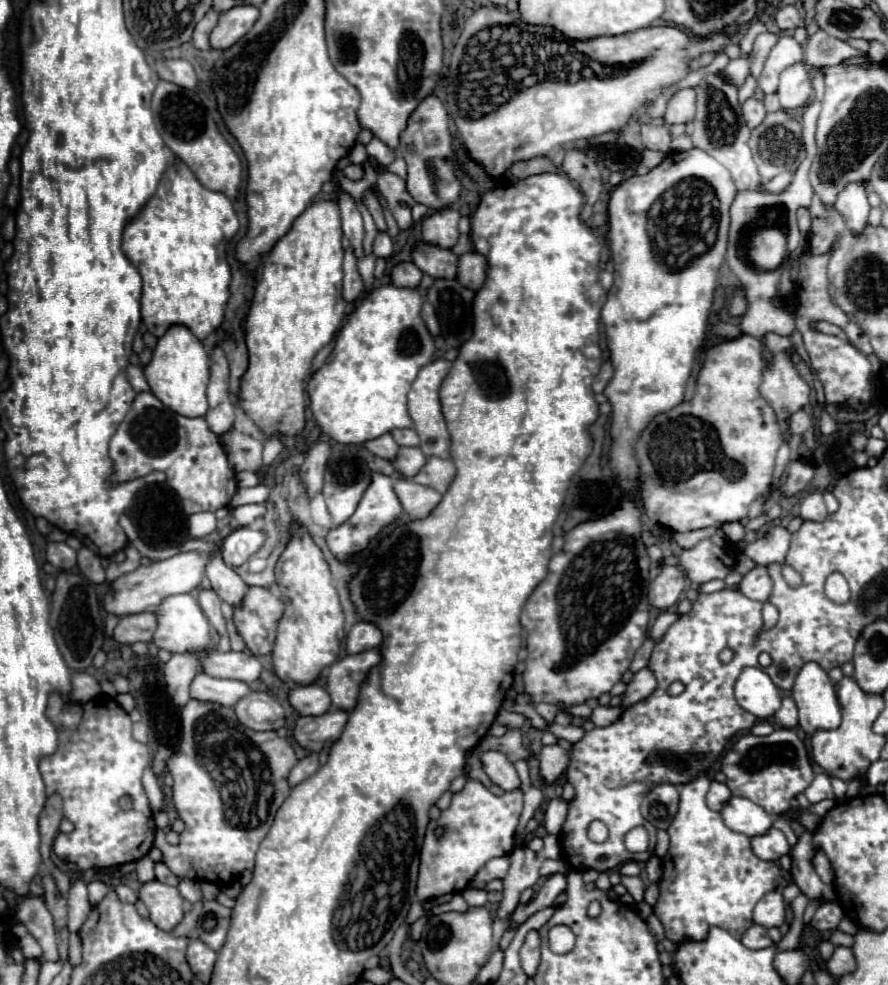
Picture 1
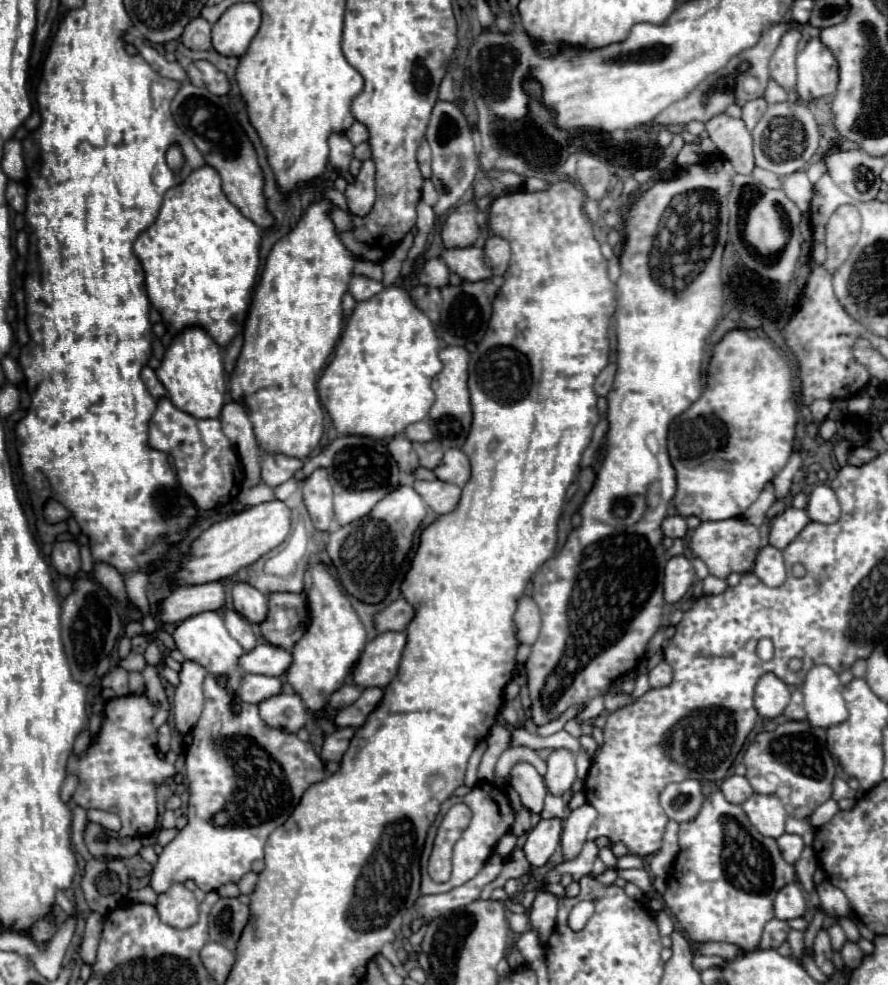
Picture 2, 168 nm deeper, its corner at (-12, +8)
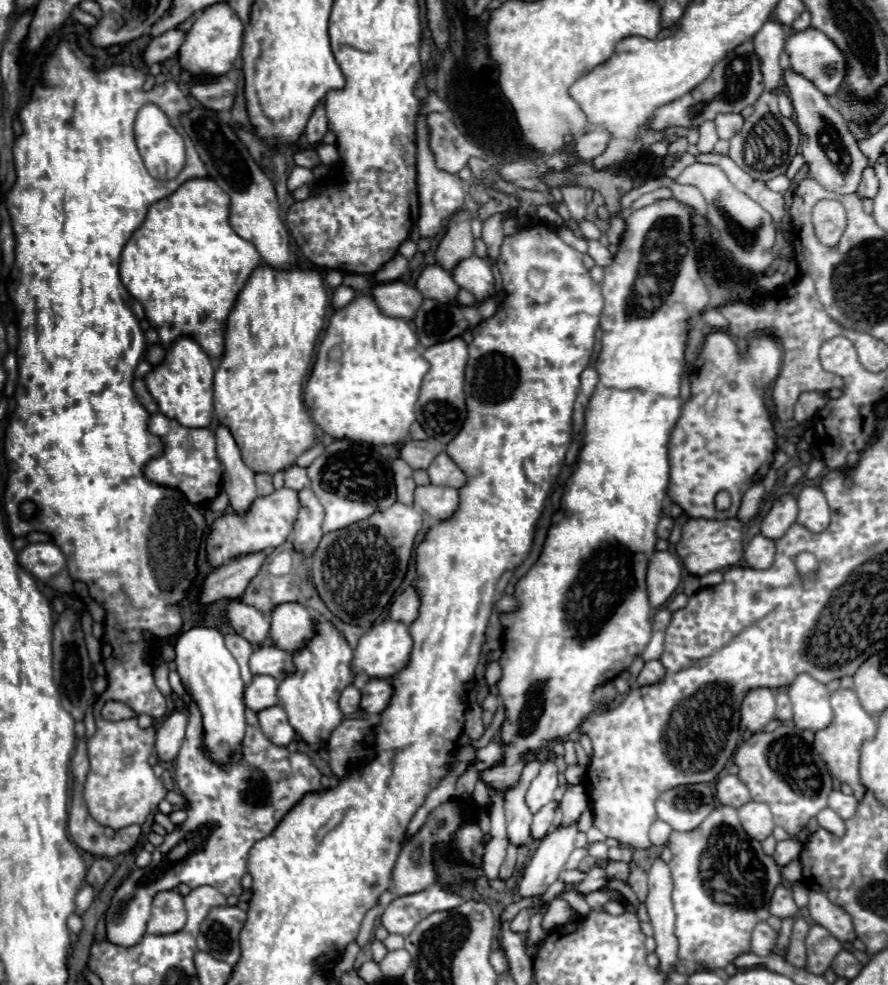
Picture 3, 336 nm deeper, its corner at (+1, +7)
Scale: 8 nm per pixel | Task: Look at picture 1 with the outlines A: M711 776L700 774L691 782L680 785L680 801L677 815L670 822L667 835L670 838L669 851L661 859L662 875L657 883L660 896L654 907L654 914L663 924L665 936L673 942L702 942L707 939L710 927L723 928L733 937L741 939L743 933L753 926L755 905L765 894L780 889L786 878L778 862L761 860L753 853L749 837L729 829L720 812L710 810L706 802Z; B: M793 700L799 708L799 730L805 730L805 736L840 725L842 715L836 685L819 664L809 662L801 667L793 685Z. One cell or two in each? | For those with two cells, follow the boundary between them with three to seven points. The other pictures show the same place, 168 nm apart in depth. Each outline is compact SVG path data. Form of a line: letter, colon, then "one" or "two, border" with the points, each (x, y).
A: one
B: one

